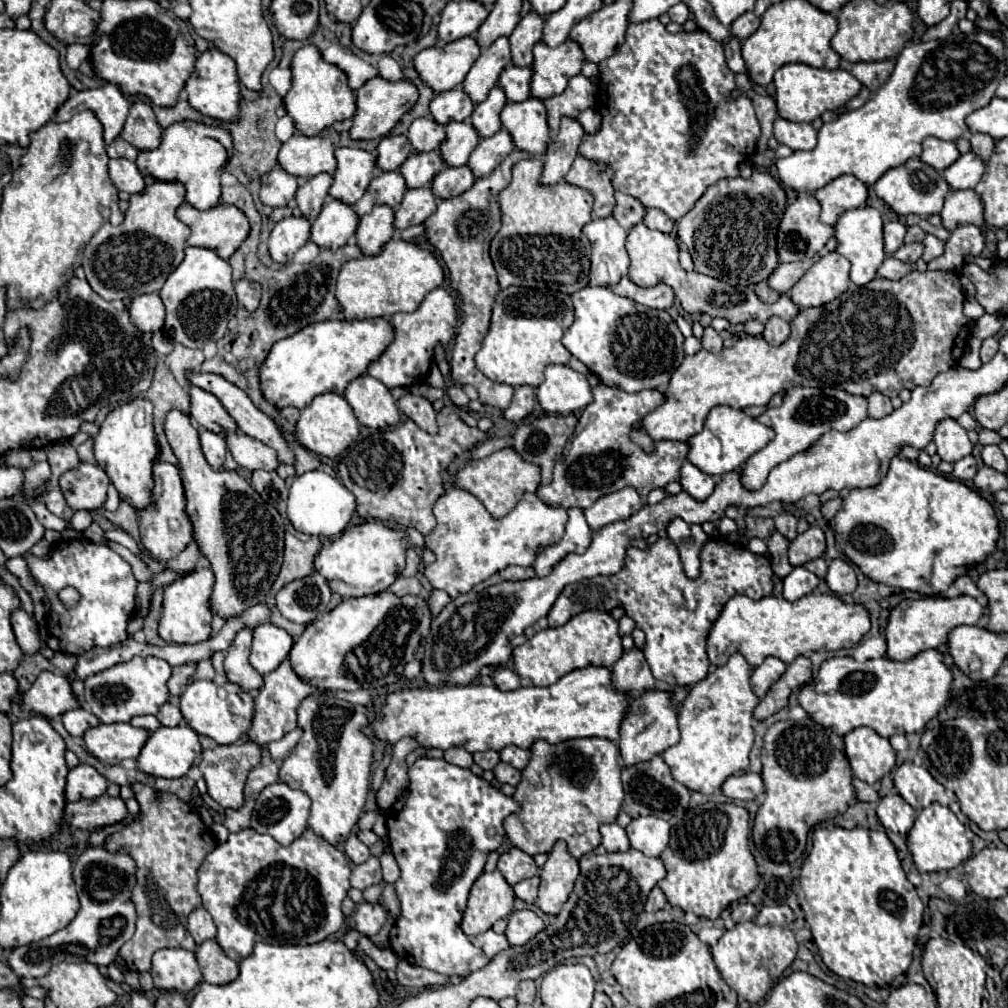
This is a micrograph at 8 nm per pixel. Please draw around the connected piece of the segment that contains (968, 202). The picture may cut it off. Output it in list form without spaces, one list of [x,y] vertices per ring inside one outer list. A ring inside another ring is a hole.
[[[950,191],[946,195],[940,217],[942,217],[942,227],[948,229],[950,233],[968,223],[982,227],[984,225],[982,201],[978,199],[976,191]]]

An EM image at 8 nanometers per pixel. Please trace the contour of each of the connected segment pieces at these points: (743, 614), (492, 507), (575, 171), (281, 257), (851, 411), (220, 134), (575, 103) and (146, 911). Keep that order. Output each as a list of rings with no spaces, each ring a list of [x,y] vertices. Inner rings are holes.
[[[818,591],[804,595],[802,599],[790,603],[782,597],[762,597],[758,601],[746,595],[734,595],[726,607],[722,609],[720,617],[716,619],[710,635],[708,635],[708,657],[712,667],[722,667],[732,653],[744,655],[744,659],[758,667],[766,657],[776,657],[782,663],[792,663],[798,655],[810,651],[838,651],[844,647],[854,647],[866,633],[870,631],[870,617],[862,605],[846,605],[838,595],[822,595]]]
[[[506,447],[484,459],[466,461],[456,471],[454,483],[456,487],[472,493],[494,519],[502,519],[504,515],[508,515],[514,509],[514,505],[526,491],[534,493],[540,487],[540,471],[532,463],[522,463],[522,459],[518,459],[518,455],[514,455],[510,447]]]
[[[580,155],[572,163],[570,171],[564,177],[566,183],[576,185],[592,193],[594,209],[592,217],[608,217],[614,207],[614,187],[610,187],[610,169],[598,167],[598,163],[590,163]]]
[[[286,217],[274,225],[268,237],[268,255],[274,263],[292,261],[294,253],[308,243],[310,221],[302,217]]]
[[[790,387],[784,393],[784,401],[778,407],[768,407],[762,415],[756,417],[762,425],[772,427],[774,439],[760,451],[756,451],[742,467],[740,467],[740,481],[744,489],[758,491],[770,473],[772,467],[778,463],[794,457],[796,453],[802,453],[810,449],[826,431],[850,431],[850,427],[856,427],[862,419],[868,417],[866,413],[868,401],[866,397],[850,395],[842,389],[834,387]]]
[[[196,121],[172,123],[164,129],[162,143],[158,149],[140,151],[136,167],[144,177],[160,181],[178,181],[186,187],[186,203],[196,209],[210,209],[220,203],[220,175],[222,167],[230,159],[230,135],[220,127],[208,127]]]
[[[584,75],[572,77],[564,93],[544,99],[550,131],[556,133],[562,117],[576,119],[584,109],[592,107],[592,103],[594,103],[594,83]]]
[[[132,783],[134,799],[140,805],[140,819],[122,827],[104,839],[104,849],[110,853],[126,851],[136,863],[136,885],[132,889],[132,903],[138,913],[136,933],[120,947],[120,957],[130,971],[148,971],[152,955],[164,947],[180,947],[196,951],[194,939],[186,931],[186,919],[194,907],[200,907],[196,891],[196,873],[204,857],[216,847],[214,837],[200,821],[190,803],[174,793],[156,791],[144,783]]]

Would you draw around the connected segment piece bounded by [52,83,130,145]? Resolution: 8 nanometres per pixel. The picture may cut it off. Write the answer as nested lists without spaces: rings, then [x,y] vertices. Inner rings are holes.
[[[104,85],[102,89],[86,89],[78,91],[74,97],[68,97],[52,115],[54,121],[66,123],[72,119],[72,115],[88,109],[94,111],[96,119],[104,127],[104,141],[110,145],[122,131],[122,125],[126,121],[130,103],[122,95],[122,91],[114,85]]]

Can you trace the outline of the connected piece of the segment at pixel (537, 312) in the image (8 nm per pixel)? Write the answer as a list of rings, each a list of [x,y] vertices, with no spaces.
[[[526,287],[502,289],[492,309],[492,325],[484,337],[482,349],[476,353],[476,367],[492,381],[538,387],[548,365],[568,365],[570,351],[562,345],[564,331],[574,321],[570,295],[540,293]]]

